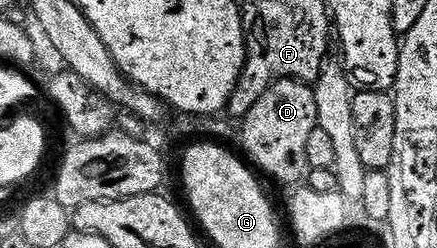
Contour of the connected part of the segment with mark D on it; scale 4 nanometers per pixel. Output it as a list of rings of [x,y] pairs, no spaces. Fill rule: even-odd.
[[[297,80],[277,81],[241,118],[242,152],[256,170],[264,169],[273,180],[280,181],[283,185],[298,186],[302,182],[299,180],[309,173],[306,148],[309,135],[318,126],[317,100],[314,95],[314,88],[310,84]]]

